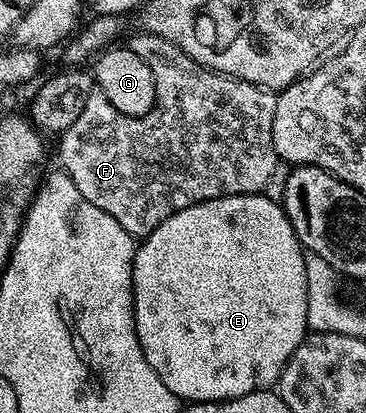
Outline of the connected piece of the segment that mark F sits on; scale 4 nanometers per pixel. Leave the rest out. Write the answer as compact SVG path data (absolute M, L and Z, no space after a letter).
M144 32L137 34L127 42L127 47L137 54L152 71L155 79L155 104L152 109L140 118L127 117L115 110L100 94L92 94L85 102L80 117L58 137L57 141L59 141L59 160L63 163L60 164L62 171L67 172L69 178L73 178L73 186L77 186L81 198L85 198L90 204L97 206L97 210L105 210L105 214L117 218L117 222L121 222L121 226L125 226L125 230L130 236L142 238L148 236L153 230L157 230L157 226L161 226L161 222L165 222L165 218L194 204L200 204L206 200L216 200L222 196L249 196L264 191L271 176L277 171L277 157L273 150L273 114L275 113L276 93L266 88L258 88L256 84L250 84L232 76L222 76L220 72L212 72L211 69L203 67L193 58L189 58L168 40L162 40L160 36Z

